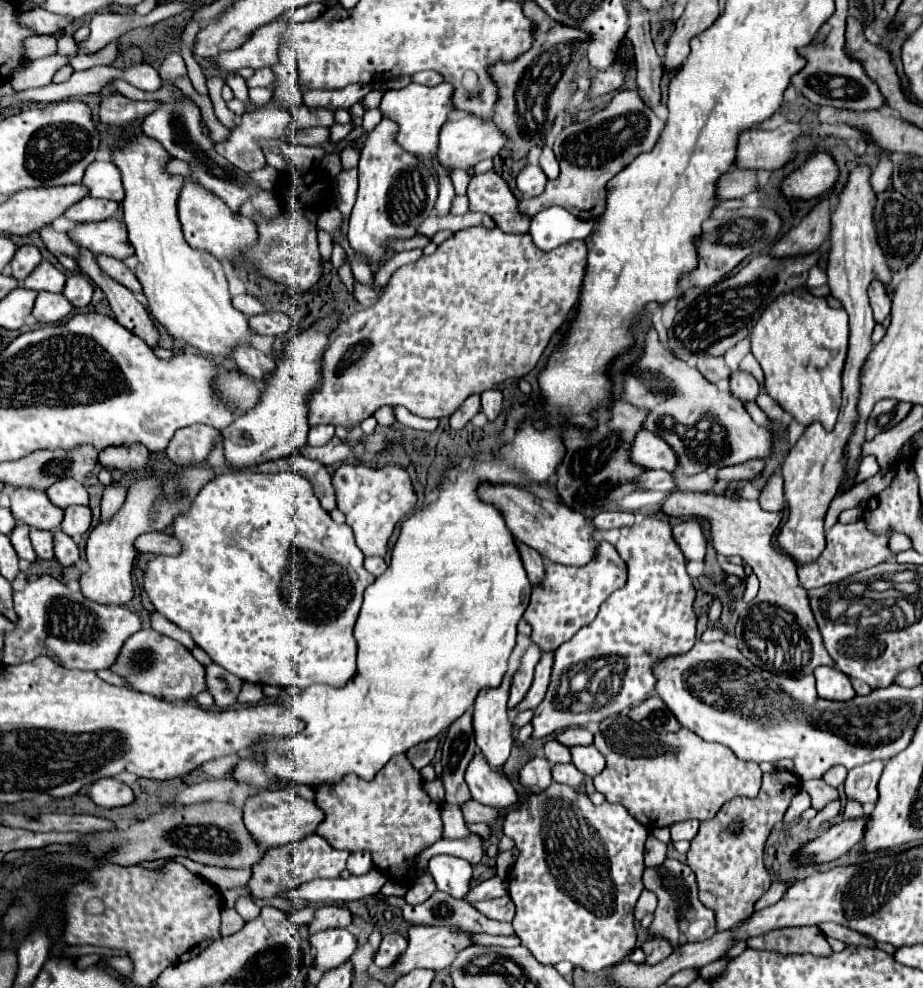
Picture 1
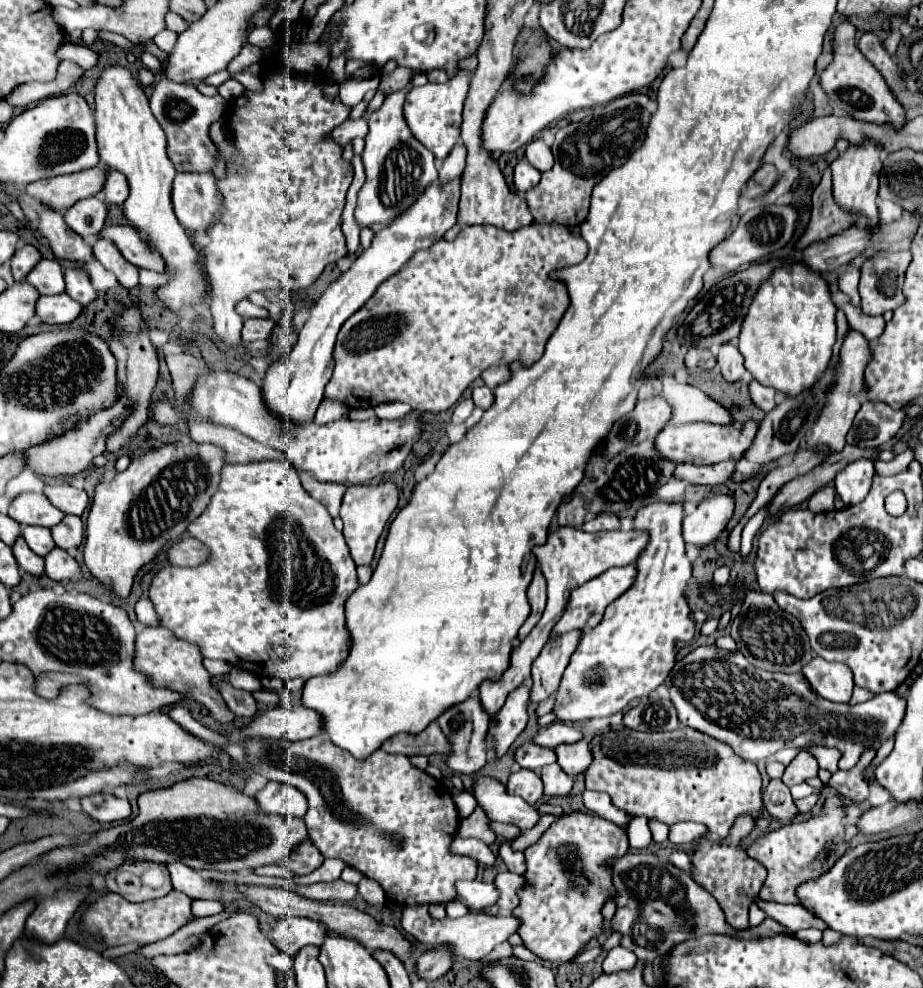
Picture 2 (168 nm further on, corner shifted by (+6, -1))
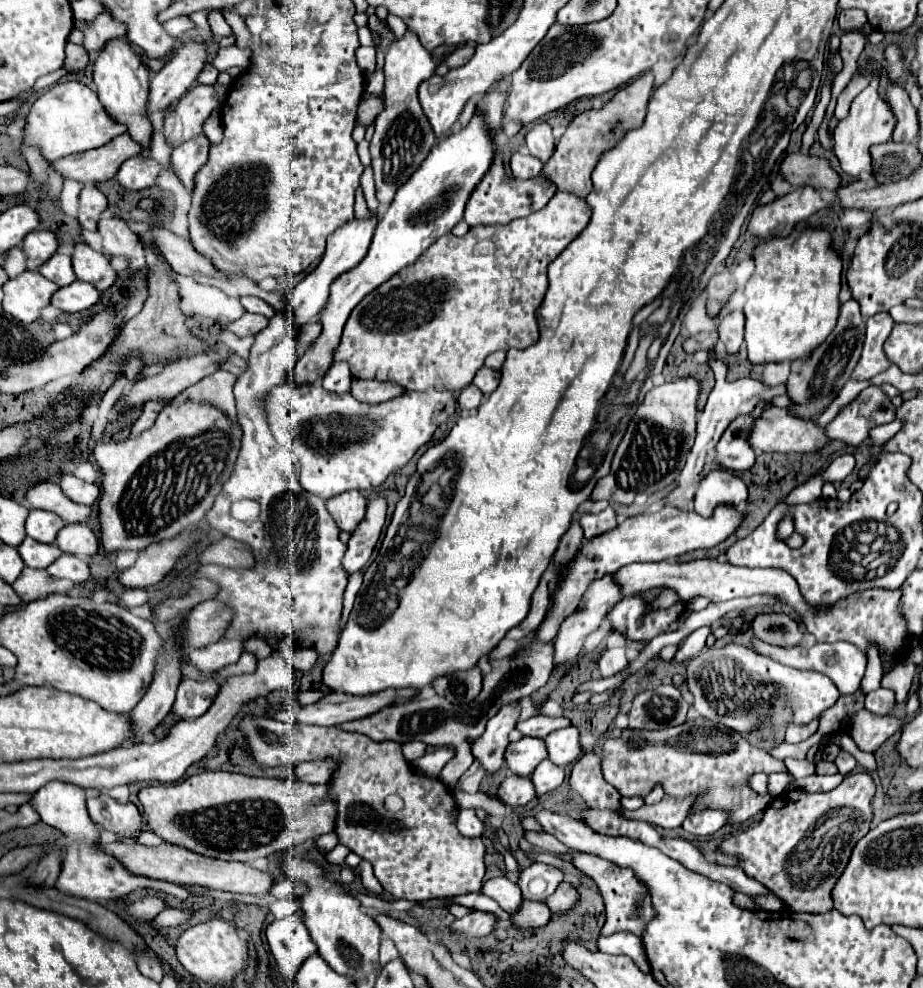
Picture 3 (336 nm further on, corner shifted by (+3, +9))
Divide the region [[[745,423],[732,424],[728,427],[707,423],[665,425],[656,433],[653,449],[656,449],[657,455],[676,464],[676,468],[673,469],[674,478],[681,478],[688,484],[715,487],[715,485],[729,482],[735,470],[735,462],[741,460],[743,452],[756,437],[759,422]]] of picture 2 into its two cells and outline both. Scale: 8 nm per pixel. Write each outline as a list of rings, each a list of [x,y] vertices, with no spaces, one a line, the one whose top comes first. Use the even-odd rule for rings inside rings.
[[[757,421],[746,424],[732,424],[721,427],[717,424],[689,423],[678,426],[665,425],[656,433],[653,449],[657,455],[674,464],[694,464],[694,466],[715,465],[725,460],[739,461],[745,449],[748,449],[756,437],[759,426]]]
[[[725,460],[715,465],[694,466],[694,464],[677,464],[673,469],[673,477],[681,478],[688,484],[702,484],[715,487],[721,483],[728,483],[733,471],[735,461]]]

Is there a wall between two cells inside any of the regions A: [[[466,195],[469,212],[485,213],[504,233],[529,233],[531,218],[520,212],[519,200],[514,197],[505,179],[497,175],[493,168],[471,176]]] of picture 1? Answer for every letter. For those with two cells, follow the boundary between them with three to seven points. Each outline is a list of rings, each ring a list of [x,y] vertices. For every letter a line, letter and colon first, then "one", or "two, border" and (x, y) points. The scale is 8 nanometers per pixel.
A: one

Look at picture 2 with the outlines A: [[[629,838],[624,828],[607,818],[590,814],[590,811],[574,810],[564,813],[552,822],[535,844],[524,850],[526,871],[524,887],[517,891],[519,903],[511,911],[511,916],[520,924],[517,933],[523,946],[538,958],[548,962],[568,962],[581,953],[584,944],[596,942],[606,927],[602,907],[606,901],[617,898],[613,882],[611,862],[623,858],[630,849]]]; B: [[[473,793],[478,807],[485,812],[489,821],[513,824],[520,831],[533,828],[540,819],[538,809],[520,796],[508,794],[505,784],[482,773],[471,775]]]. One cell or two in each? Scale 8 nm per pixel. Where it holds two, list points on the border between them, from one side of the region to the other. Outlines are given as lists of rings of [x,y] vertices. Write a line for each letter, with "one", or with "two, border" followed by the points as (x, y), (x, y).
A: one
B: one

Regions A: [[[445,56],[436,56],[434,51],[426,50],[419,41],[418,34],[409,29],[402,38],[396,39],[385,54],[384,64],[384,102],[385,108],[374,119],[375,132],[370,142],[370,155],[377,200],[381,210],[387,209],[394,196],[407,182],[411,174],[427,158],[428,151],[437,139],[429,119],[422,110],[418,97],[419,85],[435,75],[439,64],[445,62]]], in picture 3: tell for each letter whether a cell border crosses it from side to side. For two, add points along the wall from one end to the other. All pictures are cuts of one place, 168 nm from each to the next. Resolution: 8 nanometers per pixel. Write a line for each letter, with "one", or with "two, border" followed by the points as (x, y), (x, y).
A: one

